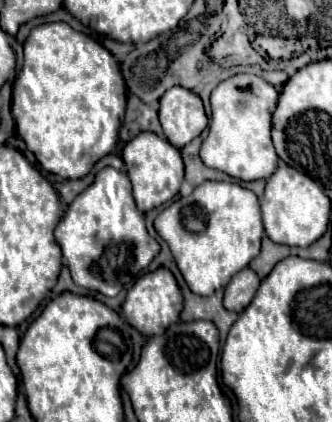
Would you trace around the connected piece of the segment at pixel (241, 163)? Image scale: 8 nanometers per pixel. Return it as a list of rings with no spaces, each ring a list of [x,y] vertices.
[[[242,73],[222,81],[210,95],[210,133],[200,149],[204,165],[242,181],[268,179],[278,167],[278,155],[270,139],[272,113],[276,109],[278,95],[280,93],[276,91],[276,87],[272,87],[258,75]]]

